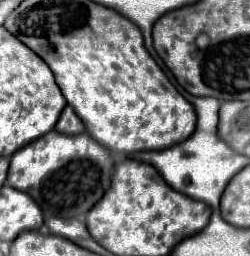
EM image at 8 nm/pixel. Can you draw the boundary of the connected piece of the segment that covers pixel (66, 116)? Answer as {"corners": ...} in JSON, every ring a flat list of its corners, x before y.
{"corners":[[65,106,63,112,61,112,61,116,59,116,59,122,57,122,55,130,61,132,61,134,83,134,85,126,79,120,79,116,69,106]]}

